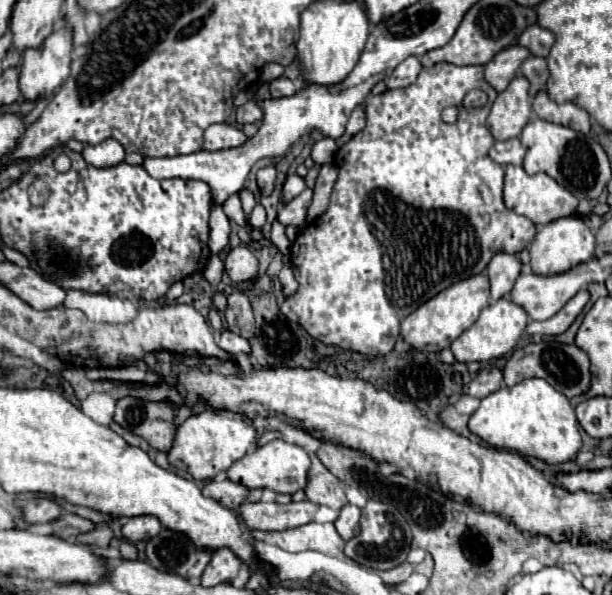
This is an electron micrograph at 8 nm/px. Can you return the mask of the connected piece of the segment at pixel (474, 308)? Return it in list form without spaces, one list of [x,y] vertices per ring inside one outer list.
[[[475,274],[475,278],[465,278],[463,282],[455,282],[447,290],[435,294],[435,298],[427,300],[419,310],[411,312],[401,322],[401,334],[407,344],[425,352],[439,352],[447,348],[463,330],[467,330],[481,314],[481,310],[489,304],[489,278],[487,274]]]

